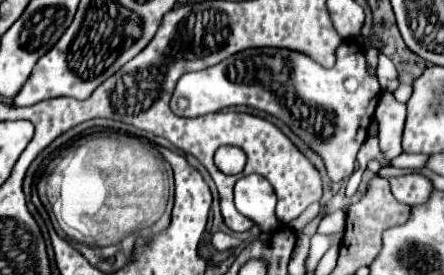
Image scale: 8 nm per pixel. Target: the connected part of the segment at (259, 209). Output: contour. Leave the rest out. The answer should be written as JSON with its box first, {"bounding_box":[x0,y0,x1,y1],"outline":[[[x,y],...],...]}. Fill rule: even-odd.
{"bounding_box":[235,175,279,233],"outline":[[[261,175],[241,177],[235,185],[235,207],[249,217],[263,233],[275,231],[279,221],[275,217],[275,191]]]}

